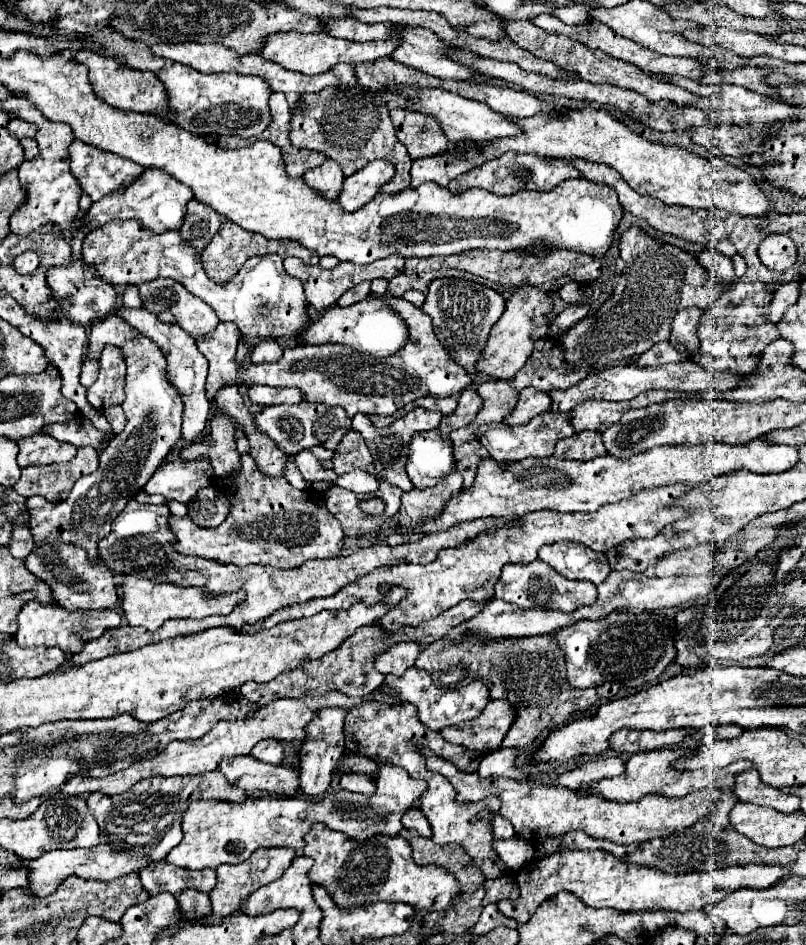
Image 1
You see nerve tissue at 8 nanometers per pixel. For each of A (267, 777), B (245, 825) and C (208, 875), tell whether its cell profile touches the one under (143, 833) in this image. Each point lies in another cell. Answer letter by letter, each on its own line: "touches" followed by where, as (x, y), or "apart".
A: touches (232, 783)
B: touches (186, 809)
C: touches (151, 863)

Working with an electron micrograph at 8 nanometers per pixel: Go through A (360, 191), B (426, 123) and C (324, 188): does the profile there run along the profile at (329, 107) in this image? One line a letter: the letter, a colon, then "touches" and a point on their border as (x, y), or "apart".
A: touches (371, 161)
B: touches (396, 136)
C: touches (337, 163)

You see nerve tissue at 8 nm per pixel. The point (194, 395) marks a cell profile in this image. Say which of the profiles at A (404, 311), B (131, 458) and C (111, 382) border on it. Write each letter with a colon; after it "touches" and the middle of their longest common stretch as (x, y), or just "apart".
A: touches (207, 368)
B: touches (165, 362)
C: apart

